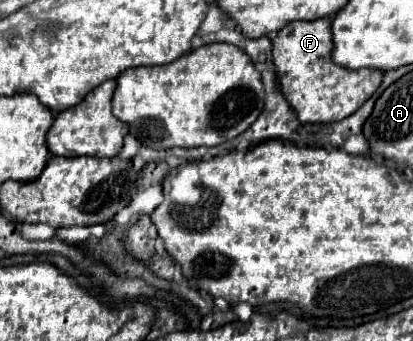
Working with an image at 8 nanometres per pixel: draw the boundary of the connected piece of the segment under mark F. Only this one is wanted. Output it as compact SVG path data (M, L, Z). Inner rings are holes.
M330 19L294 21L280 29L272 39L272 57L284 97L294 107L302 123L332 123L358 111L380 87L382 69L346 69L330 59L334 49Z

